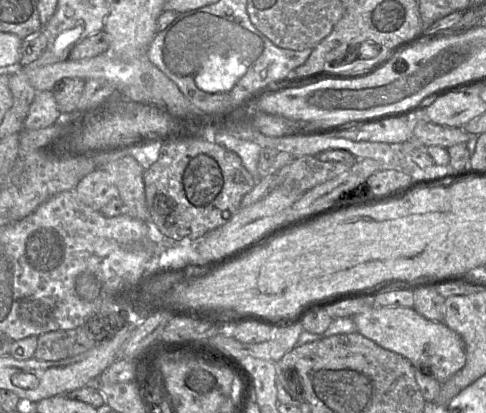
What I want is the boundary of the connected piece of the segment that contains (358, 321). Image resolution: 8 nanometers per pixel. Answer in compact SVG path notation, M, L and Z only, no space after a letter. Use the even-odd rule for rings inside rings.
M372 308L354 316L356 330L378 346L393 351L407 360L421 374L429 373L440 384L460 371L466 363L466 352L461 336L444 322L431 321L413 308Z

